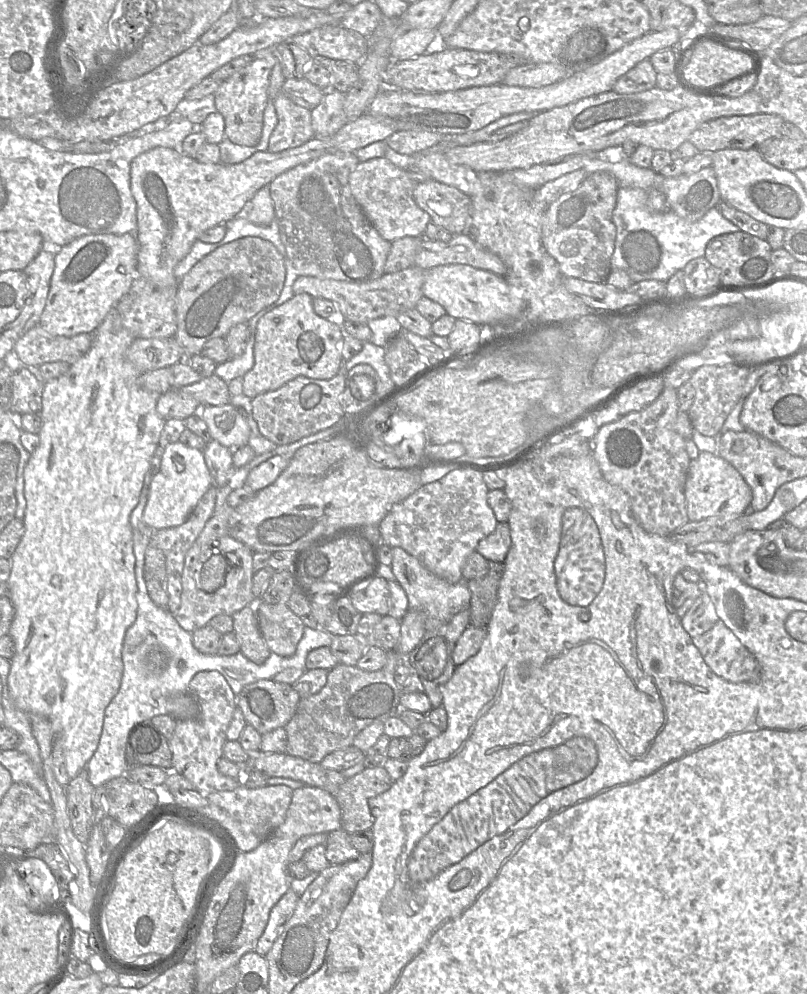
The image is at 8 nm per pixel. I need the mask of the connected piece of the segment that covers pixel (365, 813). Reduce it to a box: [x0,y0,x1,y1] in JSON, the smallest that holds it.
[334,767,393,834]

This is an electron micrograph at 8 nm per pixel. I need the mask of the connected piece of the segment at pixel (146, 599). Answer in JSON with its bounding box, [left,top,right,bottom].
[85,446,333,787]

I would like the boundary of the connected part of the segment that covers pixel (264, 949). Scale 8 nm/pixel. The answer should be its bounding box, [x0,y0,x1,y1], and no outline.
[255,889,299,956]

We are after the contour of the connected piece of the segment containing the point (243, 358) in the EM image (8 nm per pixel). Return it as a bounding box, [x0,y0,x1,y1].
[214,314,263,382]

